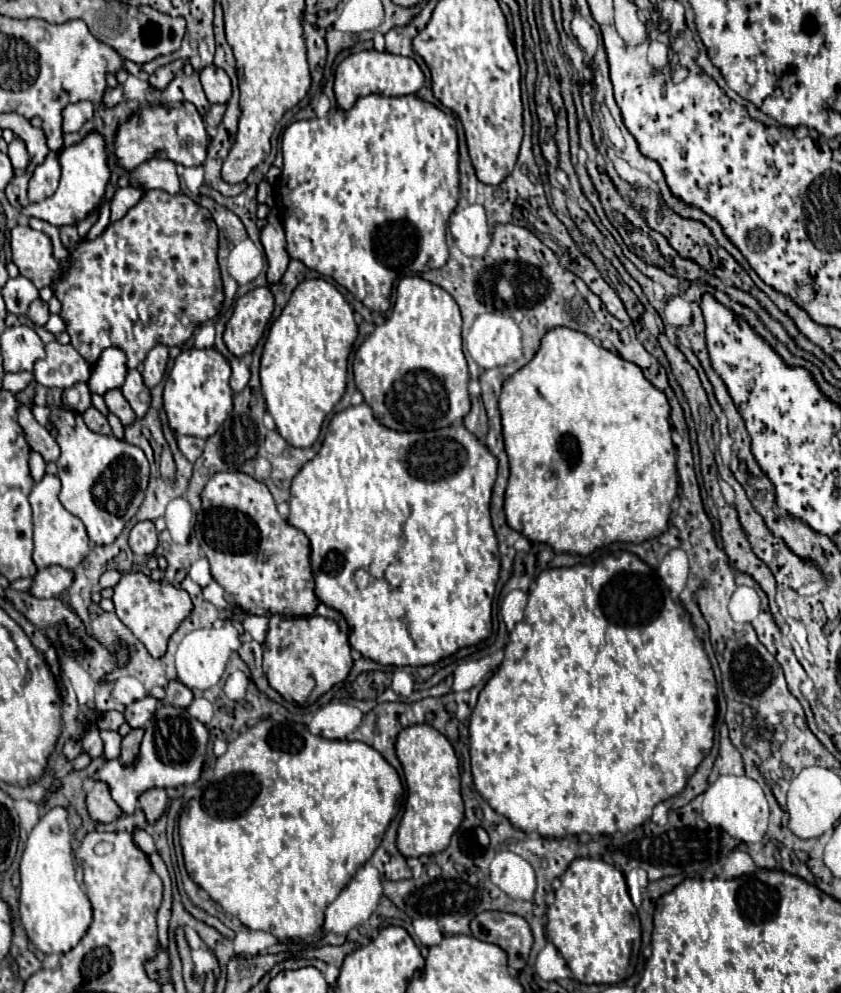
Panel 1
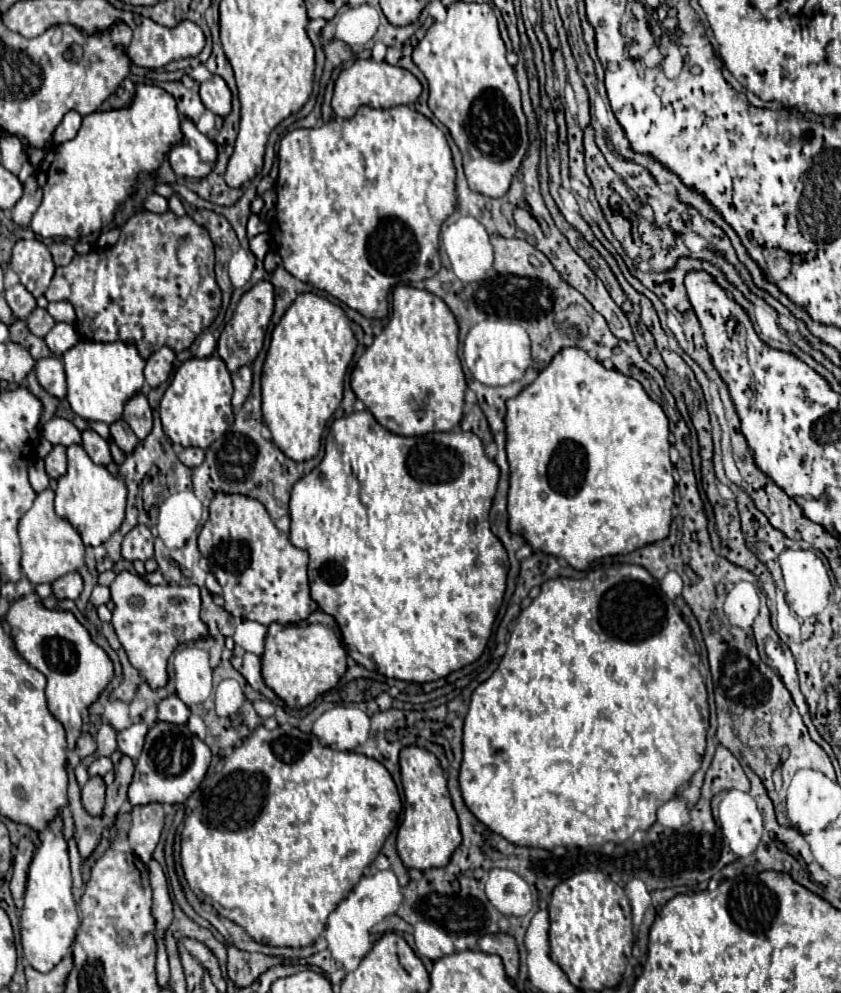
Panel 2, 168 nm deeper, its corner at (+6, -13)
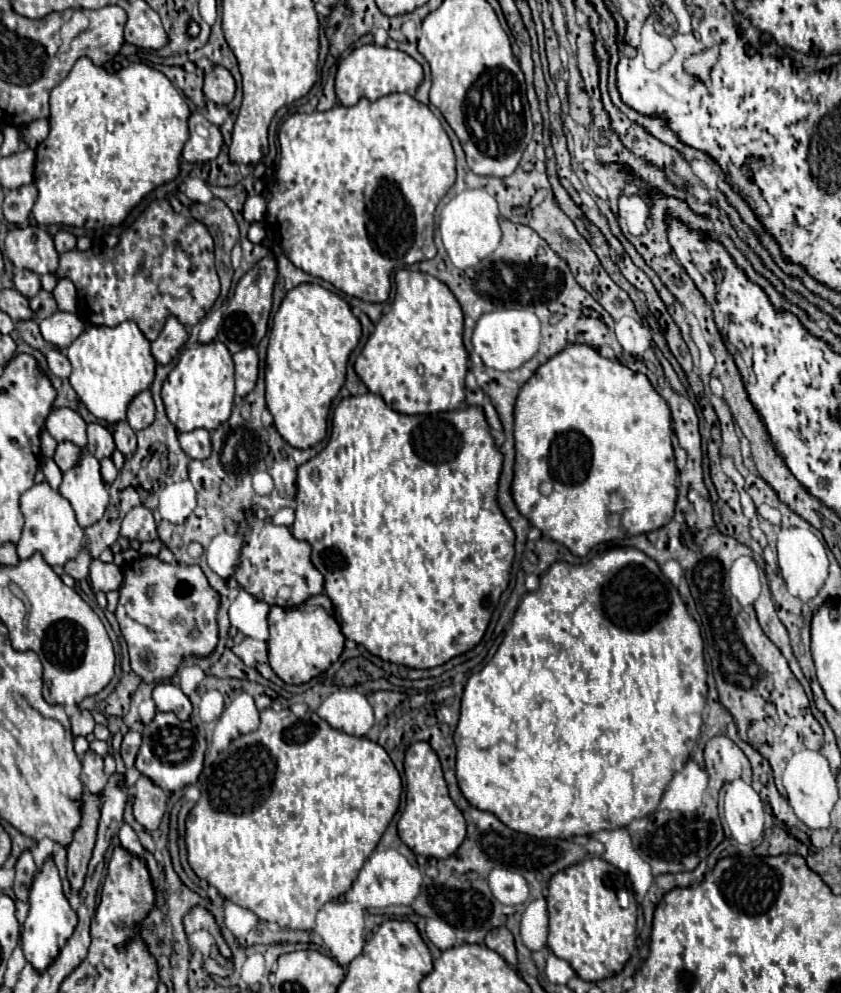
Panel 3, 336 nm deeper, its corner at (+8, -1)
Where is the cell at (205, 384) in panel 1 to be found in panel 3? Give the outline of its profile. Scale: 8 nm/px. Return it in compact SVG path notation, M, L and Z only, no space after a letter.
M211 341L207 345L187 347L163 383L163 403L169 421L177 427L177 431L193 431L193 429L217 429L223 421L229 419L233 409L233 357L221 341Z

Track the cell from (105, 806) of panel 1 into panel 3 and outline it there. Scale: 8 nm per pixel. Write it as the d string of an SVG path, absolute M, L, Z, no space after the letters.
M87 751L83 757L81 781L89 793L101 793L105 787L107 775L103 773L103 759L95 751Z

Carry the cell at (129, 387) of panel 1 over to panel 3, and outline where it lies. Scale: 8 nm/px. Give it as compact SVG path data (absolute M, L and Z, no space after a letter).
M141 391L133 397L133 401L127 407L127 423L135 429L141 431L145 427L149 427L155 419L155 405L151 399L149 391Z

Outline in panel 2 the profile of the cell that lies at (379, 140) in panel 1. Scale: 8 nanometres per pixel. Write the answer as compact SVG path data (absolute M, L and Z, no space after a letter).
M399 105L391 109L371 109L361 107L355 117L351 119L331 119L323 127L313 129L295 129L289 131L279 145L279 177L275 183L275 229L273 229L273 243L277 253L283 259L283 267L303 283L311 283L315 289L327 291L341 303L349 305L351 309L359 311L369 319L383 319L387 317L387 295L389 289L401 283L413 281L413 273L423 269L425 277L431 277L439 269L439 231L443 221L455 209L455 167L451 159L451 149L445 139L445 133L433 125L425 115L415 111L409 105Z

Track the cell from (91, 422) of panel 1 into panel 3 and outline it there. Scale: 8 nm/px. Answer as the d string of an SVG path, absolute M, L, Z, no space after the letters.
M89 423L87 425L87 451L91 455L95 455L97 459L103 457L111 457L111 453L115 451L115 443L113 443L113 435L101 425L101 423Z

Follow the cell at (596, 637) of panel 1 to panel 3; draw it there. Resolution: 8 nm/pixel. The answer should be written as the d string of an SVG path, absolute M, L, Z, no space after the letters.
M615 547L593 557L587 565L569 565L565 561L553 563L541 575L539 589L527 593L519 603L511 629L505 633L495 657L479 673L471 675L465 685L459 723L453 735L459 789L473 807L497 815L497 819L513 831L539 839L591 835L601 829L627 827L633 819L649 815L659 805L671 777L685 767L685 761L689 761L691 749L697 745L701 733L705 697L707 673L699 625L691 619L677 589L651 557L635 547Z

